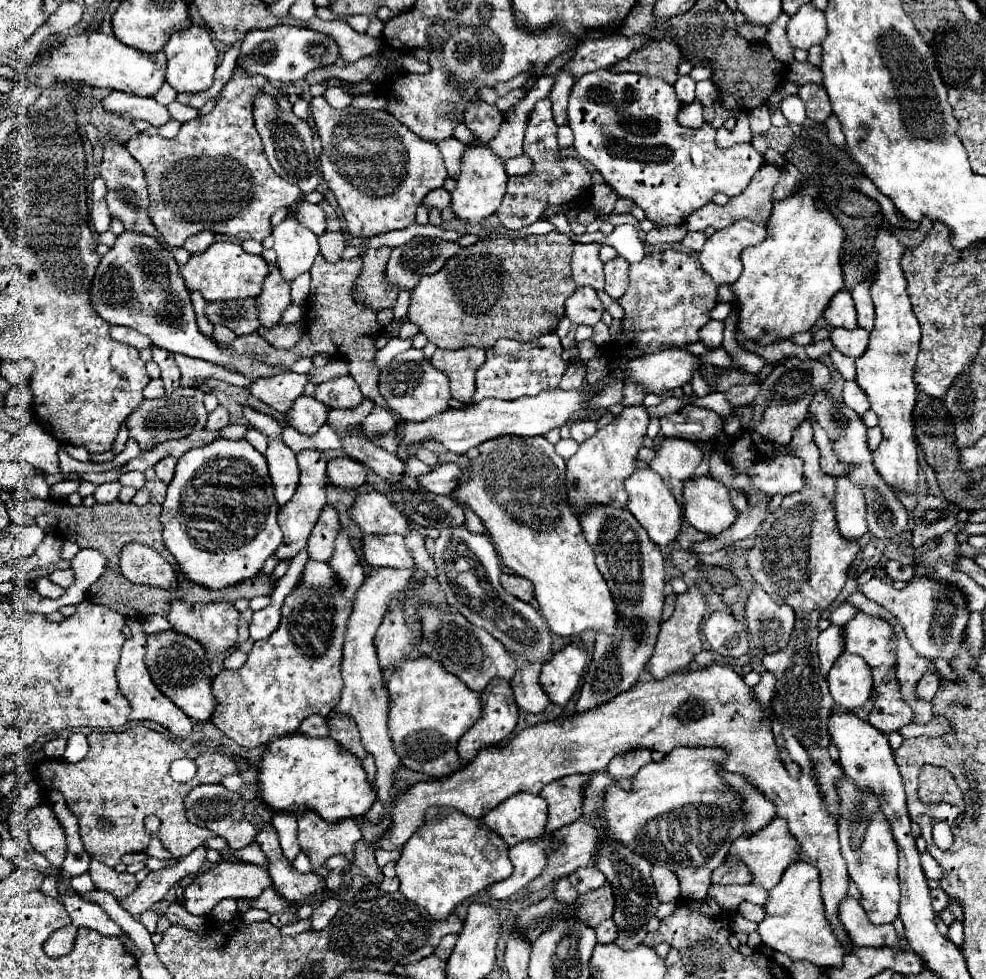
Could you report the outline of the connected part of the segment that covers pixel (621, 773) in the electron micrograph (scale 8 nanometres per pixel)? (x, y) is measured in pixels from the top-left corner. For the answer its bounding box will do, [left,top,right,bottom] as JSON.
[607,747,651,787]

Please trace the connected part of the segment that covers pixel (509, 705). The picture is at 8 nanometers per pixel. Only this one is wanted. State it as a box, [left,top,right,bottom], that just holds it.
[457,679,519,761]

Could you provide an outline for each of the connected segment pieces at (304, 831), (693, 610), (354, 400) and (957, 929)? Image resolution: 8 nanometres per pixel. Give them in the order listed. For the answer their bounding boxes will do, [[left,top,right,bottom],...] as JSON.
[[297,811,361,881],[645,589,705,679],[313,375,363,409],[947,921,963,949]]

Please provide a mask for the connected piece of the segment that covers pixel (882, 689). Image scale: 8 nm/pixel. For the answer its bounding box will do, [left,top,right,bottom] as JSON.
[843,613,913,733]

